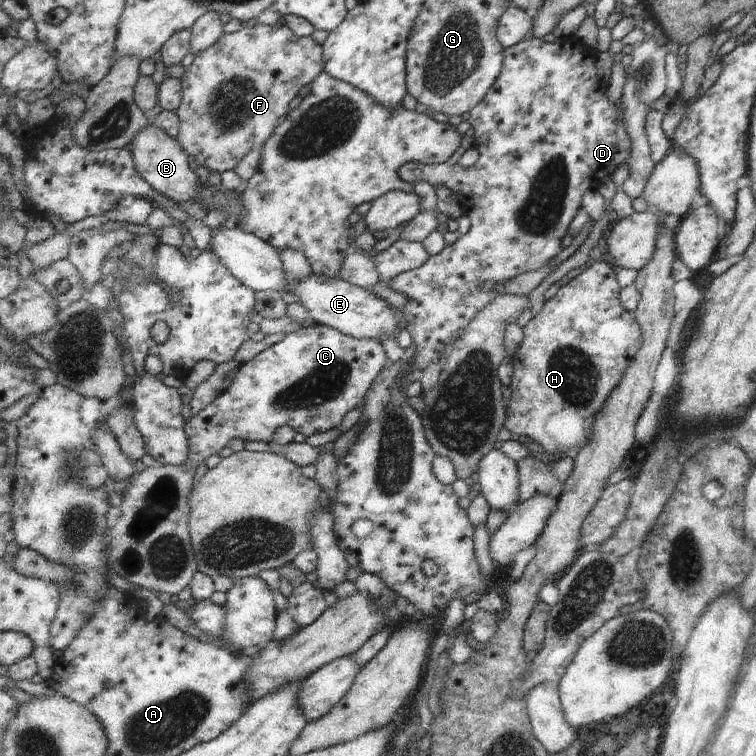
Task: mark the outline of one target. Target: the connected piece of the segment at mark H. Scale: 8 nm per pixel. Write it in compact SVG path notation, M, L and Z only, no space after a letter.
M593 263L544 302L540 312L522 328L524 340L519 354L511 358L514 374L508 387L513 398L506 408L505 428L511 435L532 438L547 454L575 457L577 450L591 444L595 417L607 404L611 392L621 384L623 372L642 346L642 332L634 316L623 308L616 273L609 263Z

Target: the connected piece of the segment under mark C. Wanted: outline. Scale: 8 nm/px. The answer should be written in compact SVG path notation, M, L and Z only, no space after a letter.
M309 323L299 331L287 334L281 342L271 345L243 364L231 387L208 408L187 422L190 463L204 464L209 456L219 456L234 439L270 443L282 427L289 426L306 437L337 429L345 420L347 412L351 412L363 402L363 398L373 386L373 380L382 374L385 364L387 354L383 344L377 339L351 337L320 323Z

